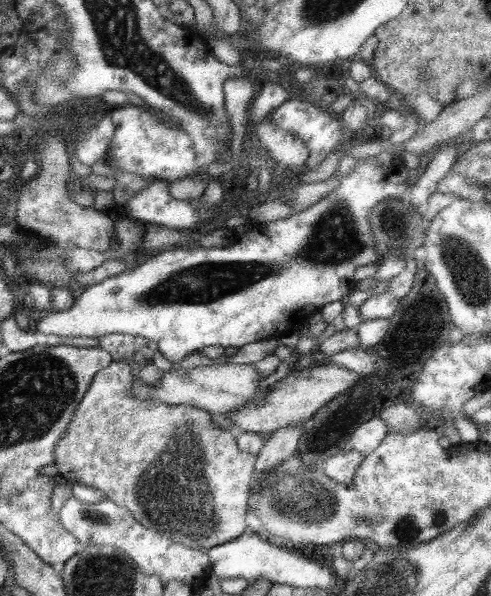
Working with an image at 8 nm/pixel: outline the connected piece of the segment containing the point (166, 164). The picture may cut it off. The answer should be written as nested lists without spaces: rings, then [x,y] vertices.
[[[121,105],[110,113],[110,121],[114,132],[105,156],[111,158],[120,170],[165,183],[197,173],[194,171],[197,157],[189,136],[183,130],[169,126],[165,119],[157,118],[149,109],[145,111],[136,106]]]

